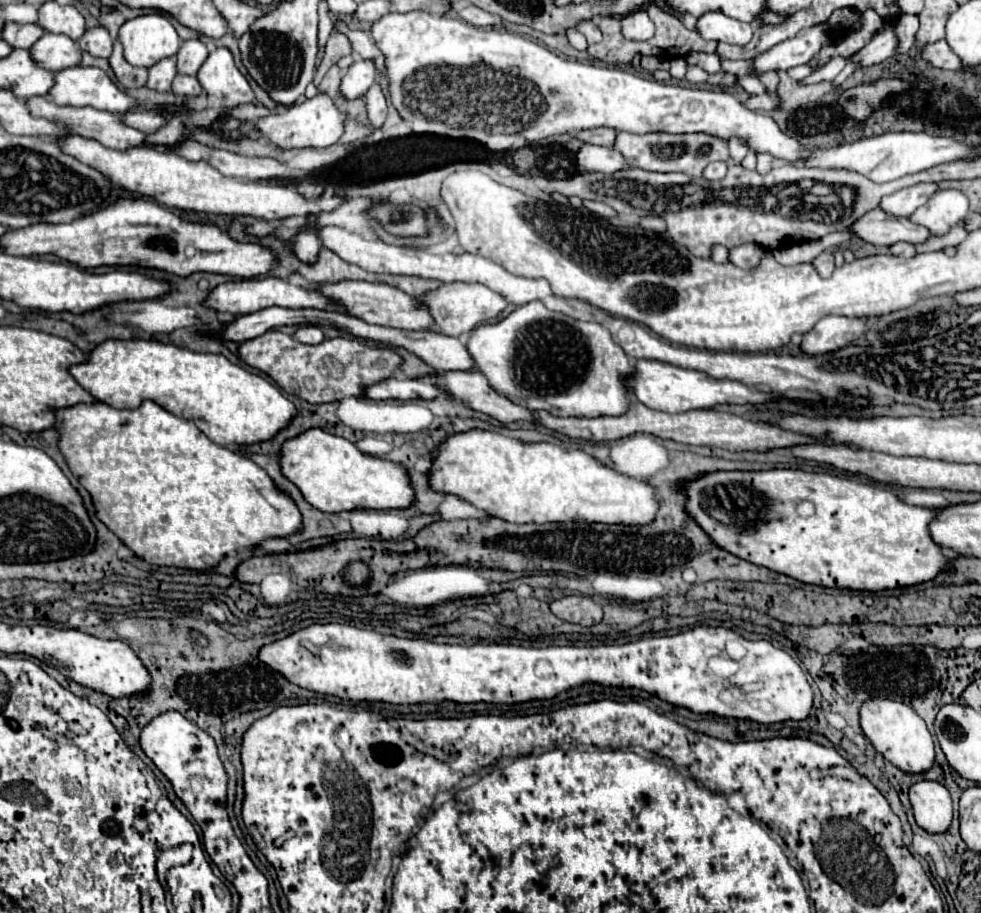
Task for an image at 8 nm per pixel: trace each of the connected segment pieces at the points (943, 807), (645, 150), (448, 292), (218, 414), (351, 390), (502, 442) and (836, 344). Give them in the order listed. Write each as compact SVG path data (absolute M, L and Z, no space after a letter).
M917 782L909 788L909 800L917 824L929 834L943 834L953 820L953 802L947 788L939 782Z
M617 132L613 150L621 152L629 166L649 170L649 172L683 172L695 174L699 178L709 162L729 160L727 144L709 134L667 134L667 132L649 132L649 134L631 134Z
M465 282L441 284L437 290L429 290L429 294L417 296L417 302L425 302L425 306L429 306L437 332L453 336L453 338L459 338L463 332L471 332L475 326L499 316L501 310L507 308L507 300L499 296L497 292L481 284L465 284Z
M107 340L89 354L87 362L73 366L71 374L99 402L121 410L135 410L143 400L153 400L179 418L191 418L199 430L219 446L251 446L265 442L277 436L297 416L295 404L277 386L237 364L231 364L225 356L199 354L157 340Z
M269 330L249 342L241 342L239 356L247 366L271 376L285 392L311 404L337 402L347 396L363 396L365 386L389 378L393 368L401 364L401 358L393 350L369 348L355 338L333 338L317 346L307 346L281 330Z
M469 430L463 434L453 434L445 444L439 446L433 458L431 488L443 494L455 494L473 506L489 512L495 518L507 522L601 522L601 524L625 524L643 526L653 522L659 502L655 488L637 478L629 478L613 468L607 468L597 458L583 450L569 450L557 444L539 442L527 444L515 438L507 438L497 432Z
M825 316L817 326L803 336L801 352L809 356L835 352L853 344L865 330L863 318L843 318L843 316Z

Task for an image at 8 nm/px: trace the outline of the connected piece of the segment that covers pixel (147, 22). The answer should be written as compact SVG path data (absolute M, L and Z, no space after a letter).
M145 14L125 22L119 30L119 42L123 44L125 60L133 66L153 66L163 58L175 56L181 38L173 24L163 14Z

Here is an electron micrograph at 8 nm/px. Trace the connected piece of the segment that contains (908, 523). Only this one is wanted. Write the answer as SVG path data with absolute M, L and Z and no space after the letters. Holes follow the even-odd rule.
M767 470L767 472L713 472L713 474L705 474L703 478L687 484L687 510L689 514L699 522L699 526L713 538L713 542L721 548L725 548L727 552L749 560L753 564L765 566L769 570L775 570L779 574L791 576L799 582L805 584L815 584L815 586L823 586L823 588L841 588L841 590L867 590L867 592L879 592L879 590L893 590L893 588L905 588L905 586L915 586L915 584L923 584L933 580L937 574L941 572L951 572L953 570L953 558L943 554L943 548L939 544L933 542L931 534L929 534L929 524L935 520L937 512L929 510L929 508L921 508L921 506L911 506L905 504L897 494L883 490L883 488L875 488L869 484L861 484L855 480L847 480L847 478L839 478L833 474L815 474L815 472L803 472L803 470ZM799 502L811 502L815 506L815 514L813 516L799 516L797 514L797 504Z

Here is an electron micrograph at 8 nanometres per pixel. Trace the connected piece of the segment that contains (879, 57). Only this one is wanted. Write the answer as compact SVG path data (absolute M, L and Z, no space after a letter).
M893 26L887 28L885 32L877 34L867 46L863 46L857 54L853 54L849 60L851 62L859 62L859 66L873 66L873 64L881 64L883 60L891 58L895 54L897 48L897 38L893 32Z

